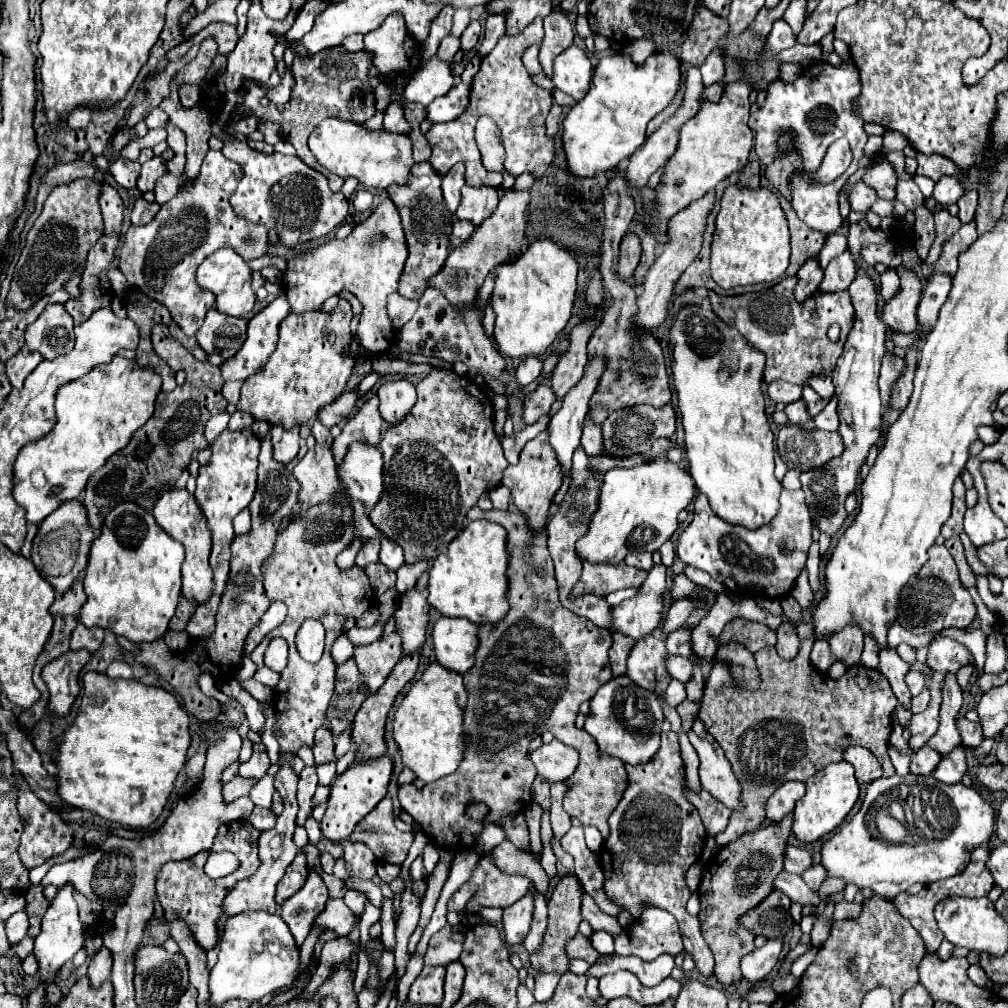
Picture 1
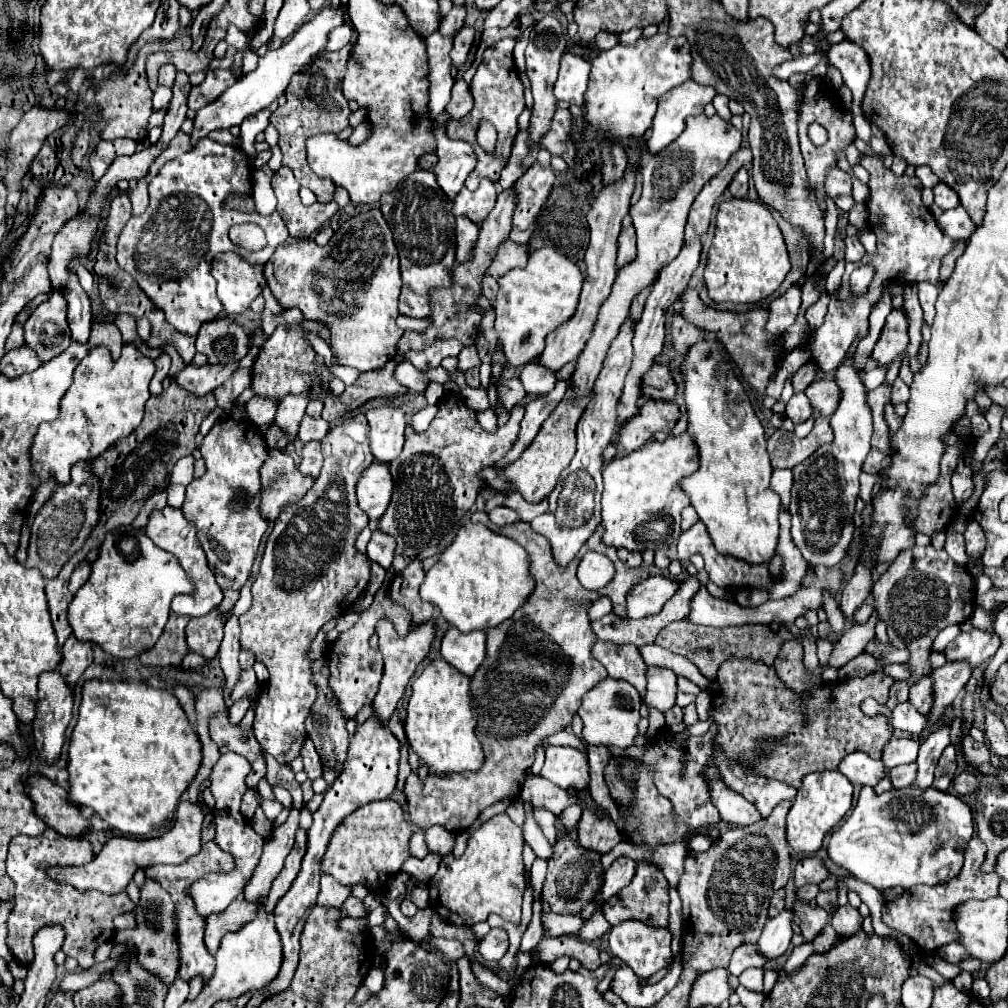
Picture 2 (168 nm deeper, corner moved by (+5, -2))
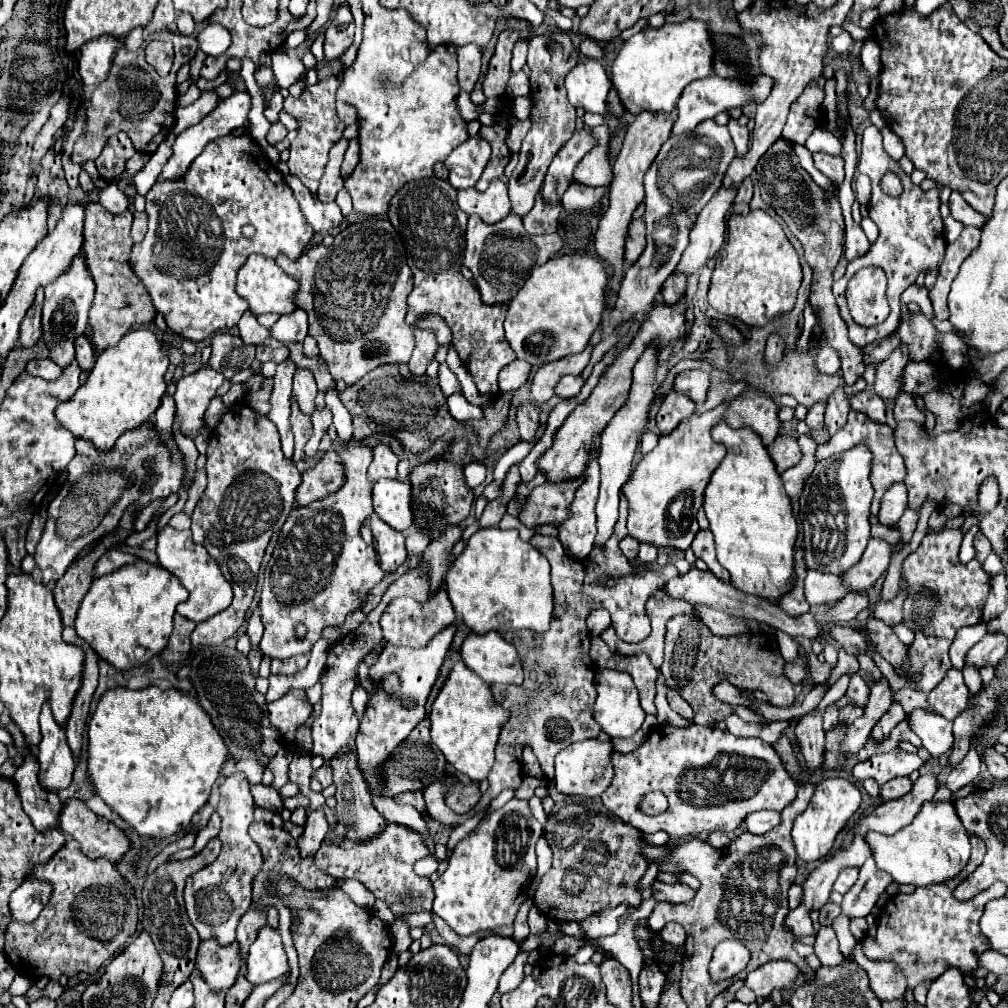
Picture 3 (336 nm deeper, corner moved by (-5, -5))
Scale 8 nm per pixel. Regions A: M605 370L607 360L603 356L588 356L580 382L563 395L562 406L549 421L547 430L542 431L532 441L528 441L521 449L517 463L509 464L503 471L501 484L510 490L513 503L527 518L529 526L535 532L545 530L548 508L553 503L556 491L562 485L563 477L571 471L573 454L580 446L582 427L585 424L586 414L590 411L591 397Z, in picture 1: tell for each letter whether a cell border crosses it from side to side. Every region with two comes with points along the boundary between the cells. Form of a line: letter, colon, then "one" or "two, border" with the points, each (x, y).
A: two, border (547, 429), (549, 445), (554, 451), (564, 474)

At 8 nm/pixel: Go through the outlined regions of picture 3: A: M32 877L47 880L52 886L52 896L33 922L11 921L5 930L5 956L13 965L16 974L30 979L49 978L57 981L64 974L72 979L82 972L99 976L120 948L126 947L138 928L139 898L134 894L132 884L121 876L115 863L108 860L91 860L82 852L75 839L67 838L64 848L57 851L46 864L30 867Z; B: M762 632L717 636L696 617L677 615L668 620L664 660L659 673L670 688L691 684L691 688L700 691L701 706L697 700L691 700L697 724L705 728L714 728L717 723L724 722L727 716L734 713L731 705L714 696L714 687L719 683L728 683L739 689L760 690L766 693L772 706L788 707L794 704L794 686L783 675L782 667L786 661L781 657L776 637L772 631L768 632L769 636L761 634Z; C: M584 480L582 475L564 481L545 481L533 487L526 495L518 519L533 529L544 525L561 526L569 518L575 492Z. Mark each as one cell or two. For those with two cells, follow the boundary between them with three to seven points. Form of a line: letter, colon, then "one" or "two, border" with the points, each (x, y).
A: one
B: one
C: one

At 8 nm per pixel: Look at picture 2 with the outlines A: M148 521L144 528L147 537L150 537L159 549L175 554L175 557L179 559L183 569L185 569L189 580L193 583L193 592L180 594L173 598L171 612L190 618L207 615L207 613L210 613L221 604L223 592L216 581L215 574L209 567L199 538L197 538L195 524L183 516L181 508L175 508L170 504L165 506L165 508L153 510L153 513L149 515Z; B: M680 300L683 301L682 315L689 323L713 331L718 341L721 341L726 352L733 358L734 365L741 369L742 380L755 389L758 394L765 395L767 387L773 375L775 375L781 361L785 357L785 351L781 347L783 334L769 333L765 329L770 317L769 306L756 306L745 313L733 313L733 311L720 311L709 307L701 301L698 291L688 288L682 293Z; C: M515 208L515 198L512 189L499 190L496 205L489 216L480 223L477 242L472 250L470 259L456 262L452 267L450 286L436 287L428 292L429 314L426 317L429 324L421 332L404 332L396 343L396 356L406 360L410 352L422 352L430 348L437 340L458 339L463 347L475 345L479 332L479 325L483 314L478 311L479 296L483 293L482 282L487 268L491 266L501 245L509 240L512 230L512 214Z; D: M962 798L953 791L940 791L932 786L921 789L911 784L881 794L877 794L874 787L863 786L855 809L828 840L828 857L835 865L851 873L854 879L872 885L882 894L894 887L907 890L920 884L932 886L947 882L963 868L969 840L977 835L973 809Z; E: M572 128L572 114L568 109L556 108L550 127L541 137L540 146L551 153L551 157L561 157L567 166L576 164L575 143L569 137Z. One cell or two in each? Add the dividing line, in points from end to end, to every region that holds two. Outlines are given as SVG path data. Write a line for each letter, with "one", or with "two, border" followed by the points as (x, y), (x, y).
A: one
B: one
C: one
D: one
E: one

